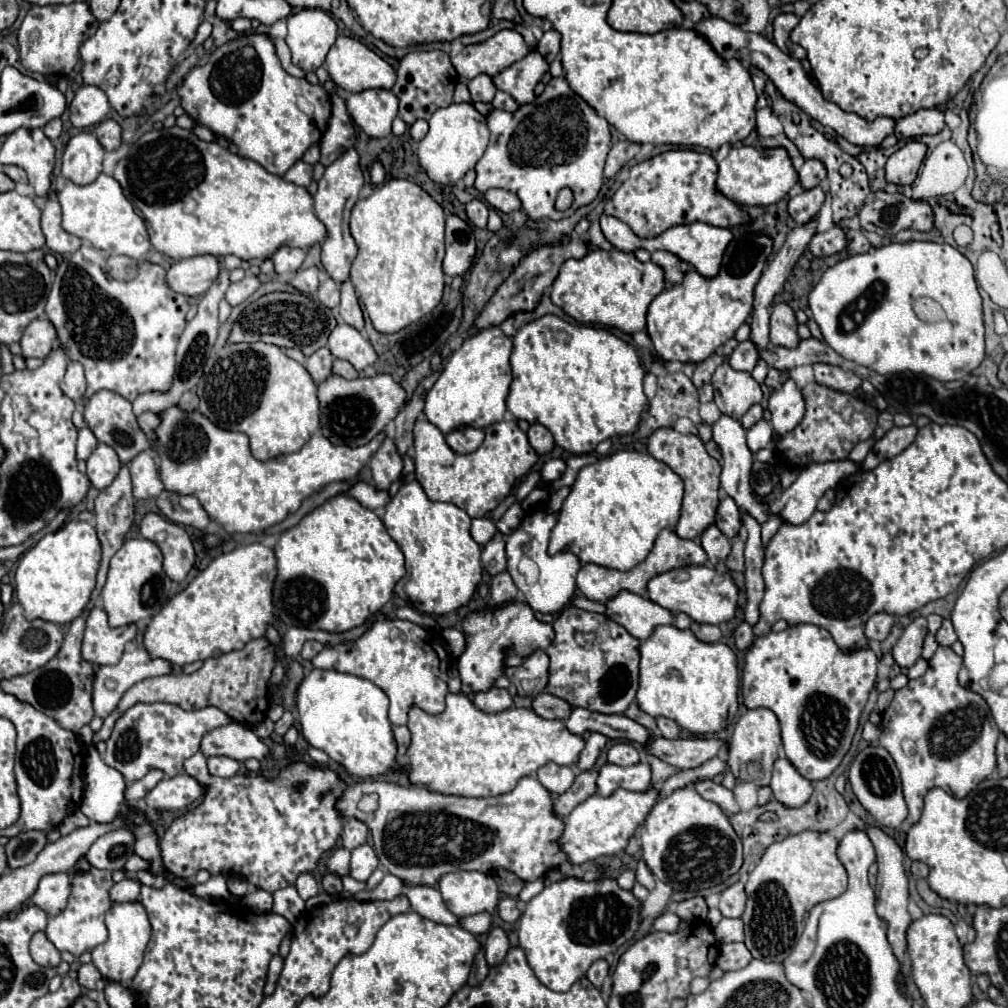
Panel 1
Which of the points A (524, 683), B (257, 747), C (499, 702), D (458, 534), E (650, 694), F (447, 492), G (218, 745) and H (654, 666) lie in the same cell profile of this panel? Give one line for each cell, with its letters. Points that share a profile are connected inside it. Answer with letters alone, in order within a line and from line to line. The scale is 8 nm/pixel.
A
B G
C
D
E H
F

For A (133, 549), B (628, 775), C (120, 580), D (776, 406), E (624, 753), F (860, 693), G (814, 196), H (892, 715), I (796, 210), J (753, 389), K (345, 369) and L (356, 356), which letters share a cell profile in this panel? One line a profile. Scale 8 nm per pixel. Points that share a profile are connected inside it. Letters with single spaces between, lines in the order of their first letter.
A C
B
D
E
F
G I
H
J
K
L

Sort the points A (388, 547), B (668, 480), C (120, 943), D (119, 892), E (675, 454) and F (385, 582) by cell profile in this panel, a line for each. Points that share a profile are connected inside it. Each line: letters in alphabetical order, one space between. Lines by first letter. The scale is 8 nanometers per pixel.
A F
B
C
D
E

